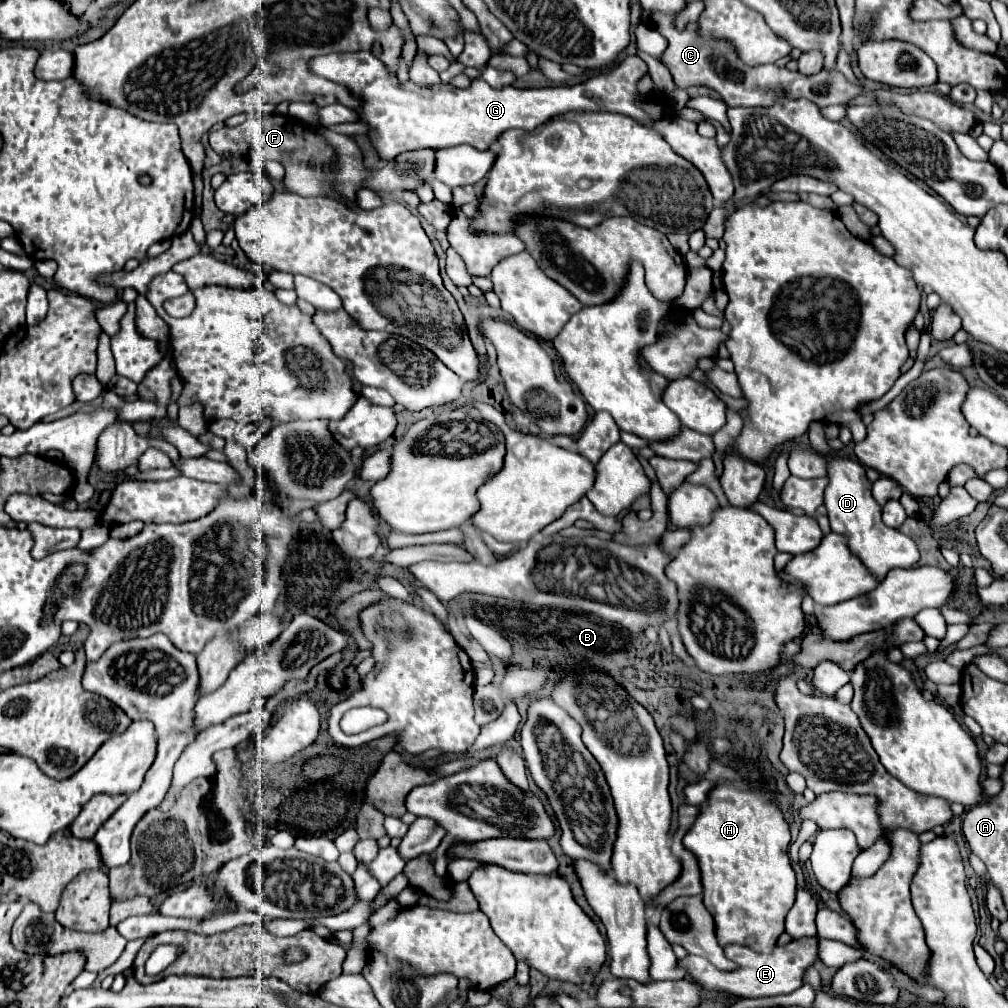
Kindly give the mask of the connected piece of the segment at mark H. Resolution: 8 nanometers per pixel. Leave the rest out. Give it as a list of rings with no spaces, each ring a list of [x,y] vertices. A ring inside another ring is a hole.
[[[745,763],[739,765],[739,773],[743,783],[719,781],[717,787],[709,793],[709,801],[701,809],[689,833],[683,837],[683,845],[689,847],[689,851],[693,851],[699,859],[703,899],[705,907],[715,919],[715,933],[721,947],[737,943],[763,953],[777,945],[779,935],[785,931],[785,915],[795,901],[795,871],[791,869],[787,853],[791,835],[789,825],[777,807],[777,801],[767,791],[761,791],[753,785],[761,781],[761,775],[755,769],[749,769]]]

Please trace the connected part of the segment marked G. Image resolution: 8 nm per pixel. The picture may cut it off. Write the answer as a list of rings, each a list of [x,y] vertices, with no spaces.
[[[369,51],[317,57],[311,61],[311,71],[349,87],[365,99],[359,111],[361,121],[371,125],[369,139],[387,161],[405,151],[445,149],[461,143],[485,151],[495,147],[499,135],[507,129],[533,131],[551,117],[565,115],[569,111],[611,111],[629,115],[645,125],[655,123],[651,115],[637,105],[637,83],[647,75],[647,65],[635,55],[625,57],[619,65],[613,65],[605,73],[599,73],[579,85],[541,89],[517,89],[511,85],[495,89],[479,79],[475,79],[467,89],[457,89],[449,83],[439,83],[429,89],[419,87],[413,81],[399,83],[399,79],[391,77],[389,71],[385,71],[385,65],[381,65],[381,61]]]

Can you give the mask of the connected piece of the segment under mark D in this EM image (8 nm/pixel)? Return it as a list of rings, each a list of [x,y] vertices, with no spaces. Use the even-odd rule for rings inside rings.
[[[811,423],[809,425],[809,441],[811,447],[829,457],[829,485],[825,489],[825,507],[827,507],[827,515],[831,521],[831,529],[833,533],[845,535],[847,537],[847,547],[853,555],[857,555],[863,565],[867,565],[867,569],[879,579],[883,581],[887,571],[895,569],[895,567],[913,567],[919,561],[919,551],[917,545],[911,537],[903,535],[897,529],[885,527],[885,523],[881,521],[881,507],[877,505],[877,501],[871,497],[871,481],[865,475],[865,467],[859,461],[847,457],[838,456],[833,449],[829,449],[825,433],[823,433],[823,423]]]

